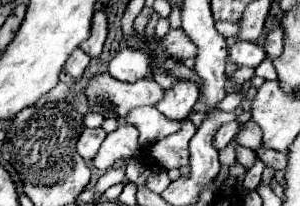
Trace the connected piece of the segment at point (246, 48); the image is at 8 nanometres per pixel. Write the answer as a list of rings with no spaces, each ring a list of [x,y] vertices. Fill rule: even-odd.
[[[235,41],[229,49],[229,59],[235,65],[247,65],[247,67],[257,67],[265,59],[265,51],[261,45],[251,43],[251,41]]]

